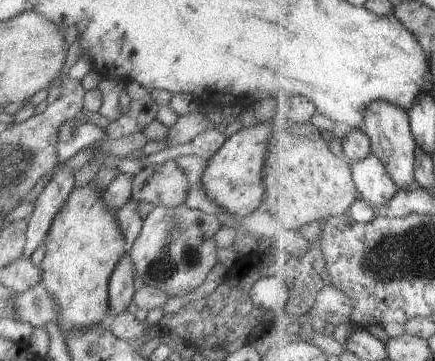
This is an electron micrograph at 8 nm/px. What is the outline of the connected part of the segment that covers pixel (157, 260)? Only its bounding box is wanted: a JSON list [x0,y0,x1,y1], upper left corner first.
[127,203,221,297]

